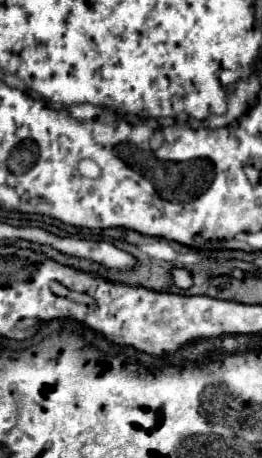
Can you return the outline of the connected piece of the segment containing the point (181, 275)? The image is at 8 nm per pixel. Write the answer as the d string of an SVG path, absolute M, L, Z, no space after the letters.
M171 268L171 280L179 288L191 288L193 286L193 276L183 268Z

